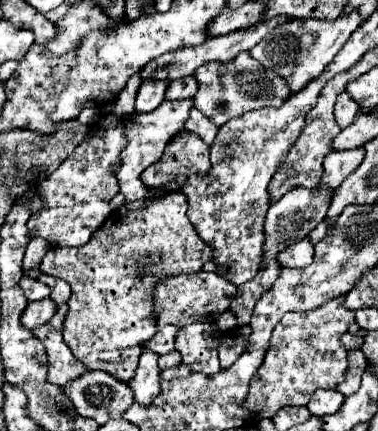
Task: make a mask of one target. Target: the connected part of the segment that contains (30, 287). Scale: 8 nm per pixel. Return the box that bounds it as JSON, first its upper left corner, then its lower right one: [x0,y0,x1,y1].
[19,276,49,302]

